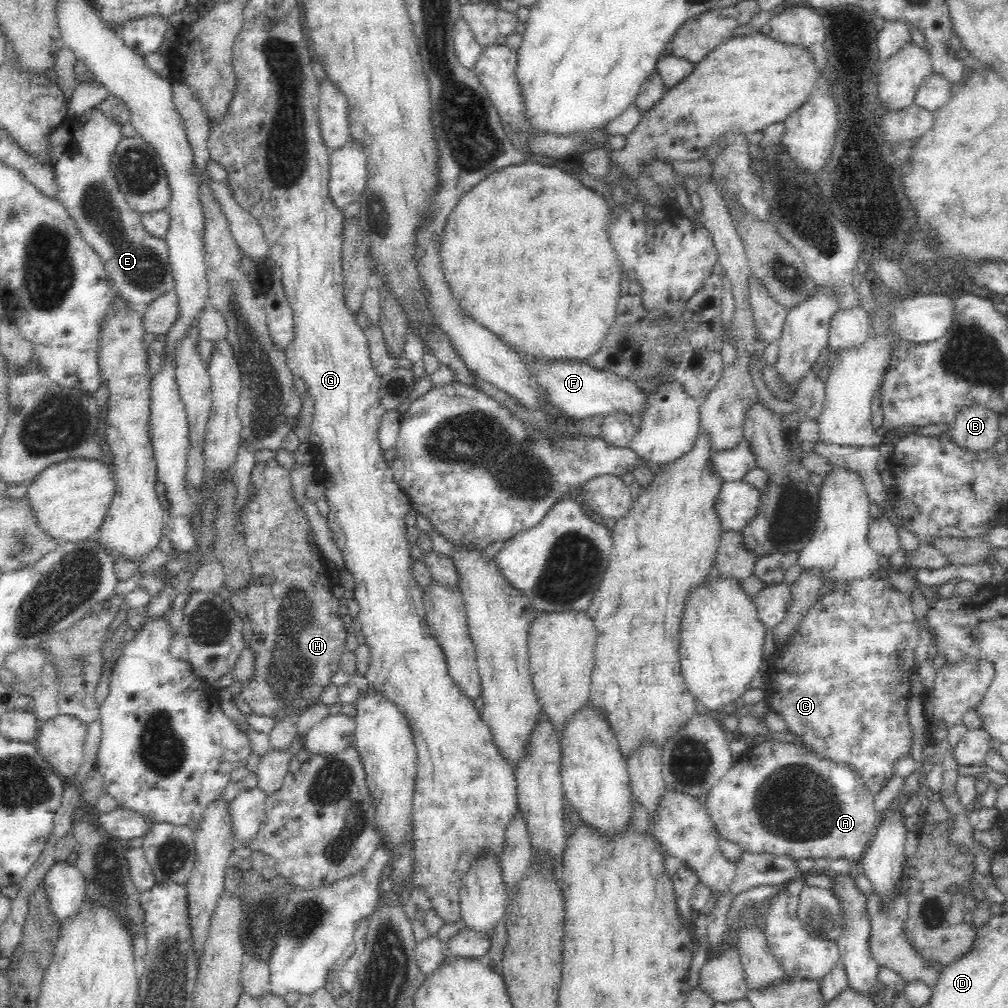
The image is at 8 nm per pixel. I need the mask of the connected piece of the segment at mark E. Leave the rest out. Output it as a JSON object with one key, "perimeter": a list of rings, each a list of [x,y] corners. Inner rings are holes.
{"perimeter":[[[99,106],[94,107],[85,123],[76,118],[68,118],[58,130],[54,130],[50,136],[50,164],[56,177],[57,199],[66,206],[70,216],[76,221],[82,237],[100,256],[116,292],[130,304],[133,310],[144,314],[152,302],[157,301],[164,294],[173,292],[177,283],[173,274],[173,265],[170,263],[166,238],[157,238],[145,230],[141,214],[129,208],[125,194],[122,194],[117,180],[111,173],[109,160],[122,137],[122,123],[108,117]]]}

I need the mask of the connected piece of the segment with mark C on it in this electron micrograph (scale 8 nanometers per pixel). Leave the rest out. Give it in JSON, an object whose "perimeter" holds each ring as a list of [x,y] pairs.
{"perimeter":[[[874,575],[838,584],[829,594],[818,596],[783,646],[772,653],[765,674],[768,689],[763,690],[764,701],[811,754],[848,765],[862,779],[866,793],[876,796],[895,777],[894,762],[910,756],[914,747],[908,702],[918,642],[920,624],[914,616],[910,591],[900,592],[888,577]]]}

